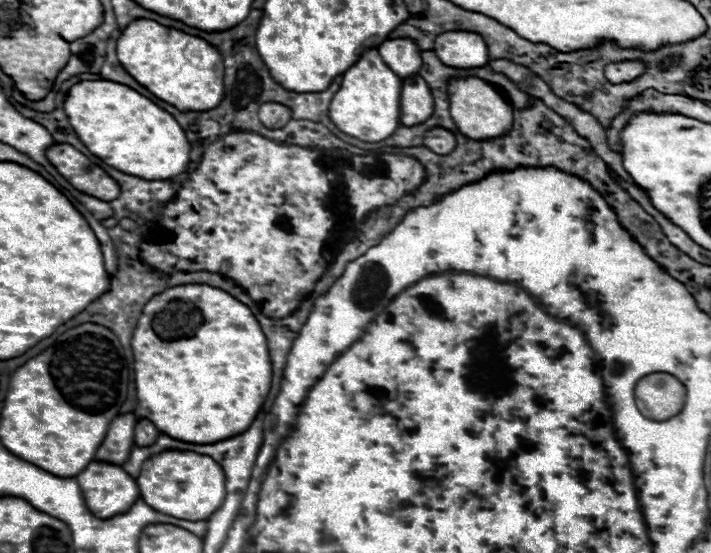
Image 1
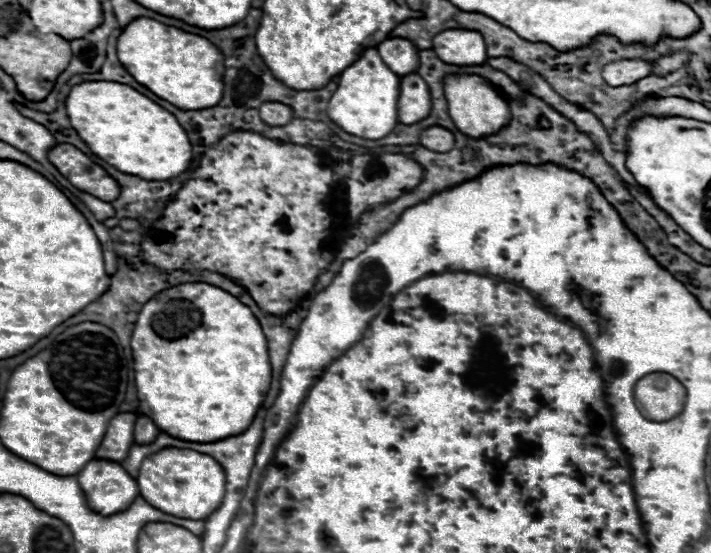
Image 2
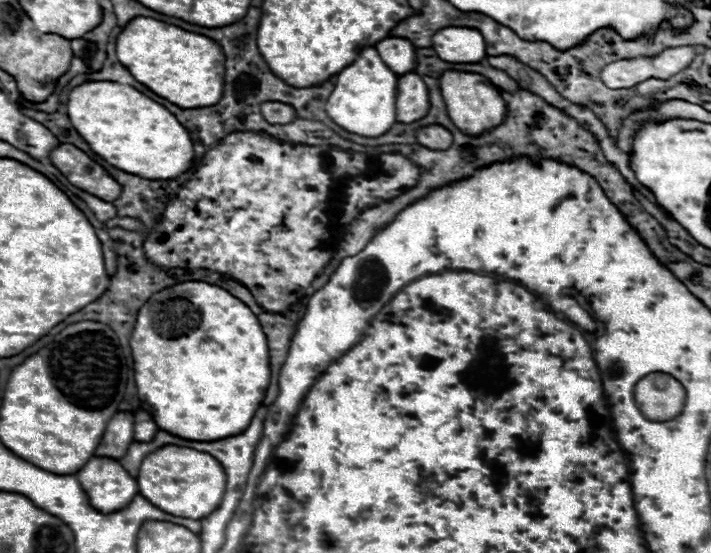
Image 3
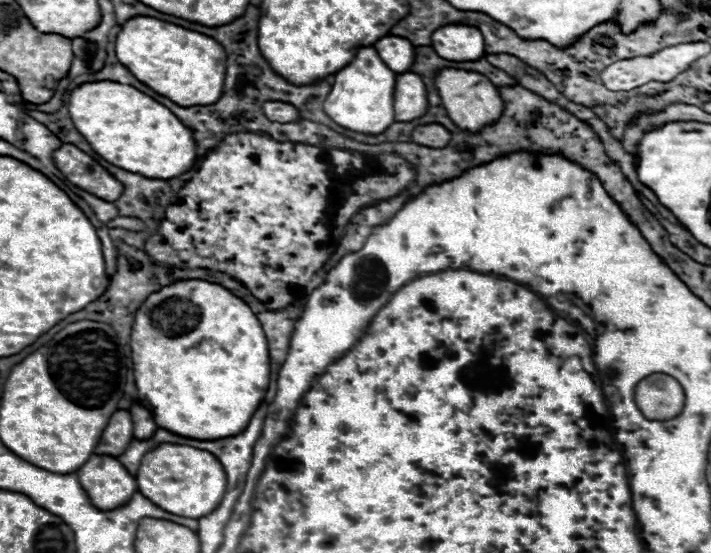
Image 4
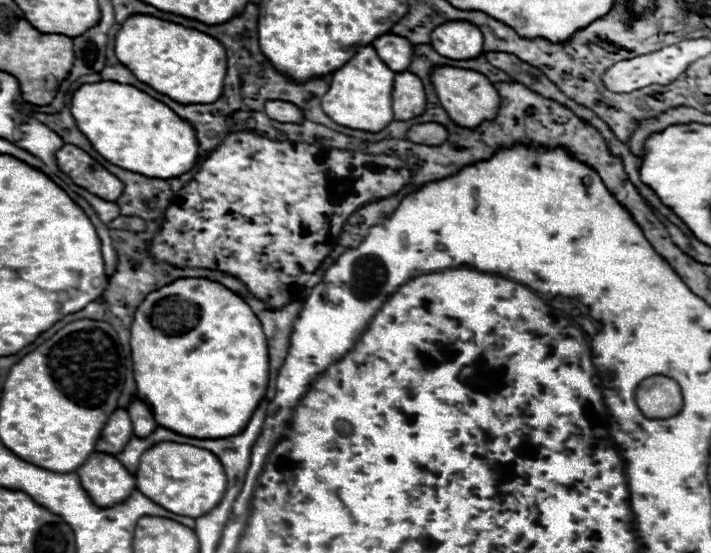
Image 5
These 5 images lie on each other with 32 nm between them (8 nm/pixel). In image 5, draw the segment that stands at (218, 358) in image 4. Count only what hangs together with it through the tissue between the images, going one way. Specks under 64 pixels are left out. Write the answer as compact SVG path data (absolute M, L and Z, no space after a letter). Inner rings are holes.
M178 278L150 292L136 308L130 350L138 396L150 404L156 424L192 438L228 438L244 430L268 384L268 344L262 324L244 298L208 278Z

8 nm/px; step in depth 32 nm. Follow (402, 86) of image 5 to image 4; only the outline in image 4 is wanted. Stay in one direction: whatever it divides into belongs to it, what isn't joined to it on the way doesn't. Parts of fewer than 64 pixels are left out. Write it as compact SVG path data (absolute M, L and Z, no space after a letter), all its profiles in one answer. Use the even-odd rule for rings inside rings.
M404 72L396 76L394 88L394 120L396 122L410 122L420 118L428 106L426 86L422 78L414 72Z

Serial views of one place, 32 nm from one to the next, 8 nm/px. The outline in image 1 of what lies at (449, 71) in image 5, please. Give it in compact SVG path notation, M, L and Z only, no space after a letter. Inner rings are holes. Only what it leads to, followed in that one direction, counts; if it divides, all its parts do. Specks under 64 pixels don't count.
M468 76L468 78L452 78L448 80L448 100L450 100L450 116L456 128L468 138L498 138L506 134L512 126L512 106L510 102L500 96L490 82L482 78Z

